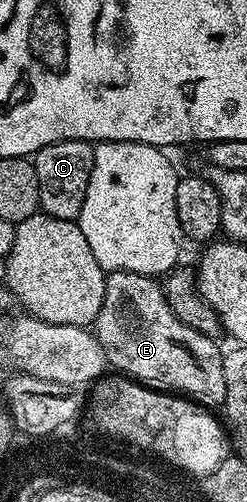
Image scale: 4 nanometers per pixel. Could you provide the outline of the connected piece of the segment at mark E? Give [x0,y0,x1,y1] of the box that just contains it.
[94,271,226,409]

